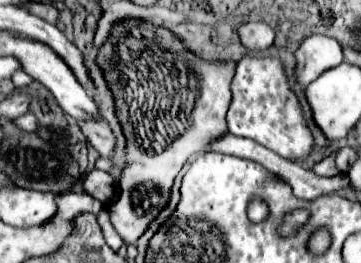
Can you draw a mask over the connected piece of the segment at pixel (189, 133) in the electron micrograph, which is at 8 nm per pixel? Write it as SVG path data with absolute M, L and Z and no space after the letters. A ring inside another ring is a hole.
M127 18L127 20L115 22L115 26L111 28L111 32L109 32L109 36L107 36L107 40L105 40L105 44L99 48L99 54L97 54L97 60L95 60L95 62L97 62L97 66L101 68L103 78L105 78L107 86L109 86L109 90L111 90L111 94L113 94L115 116L117 116L121 128L123 128L123 136L125 136L125 142L127 142L127 146L125 146L125 168L123 168L121 176L117 178L117 182L119 182L119 184L117 184L117 186L119 186L117 190L119 190L121 194L117 196L117 200L115 200L107 210L109 210L109 218L111 218L111 224L113 224L113 228L117 230L117 234L119 234L127 244L131 244L131 242L135 242L135 240L147 230L149 222L151 222L153 218L157 218L157 214L161 212L161 208L167 204L169 192L171 192L171 186L173 186L173 180L175 180L175 176L179 174L179 170L183 168L183 164L187 162L187 158L189 158L193 152L197 152L197 150L203 152L203 150L207 148L207 140L215 140L215 136L221 136L221 134L225 132L225 112L227 112L227 108L229 108L229 104L231 104L231 80L233 80L233 76L235 76L237 62L235 62L235 60L203 60L203 58L199 58L195 52L191 52L191 50L185 46L185 42L183 42L175 32L171 32L171 30L167 30L167 28L163 28L163 26L155 24L155 22L141 20L141 18Z

